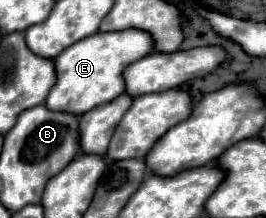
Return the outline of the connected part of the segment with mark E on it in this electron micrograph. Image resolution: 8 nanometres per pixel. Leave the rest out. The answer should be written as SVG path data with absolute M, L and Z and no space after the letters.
M123 29L117 33L95 33L85 37L55 59L57 83L53 85L45 105L51 111L67 111L75 115L105 105L125 91L121 69L137 61L137 57L147 57L149 53L153 53L153 37L149 37L143 29Z

